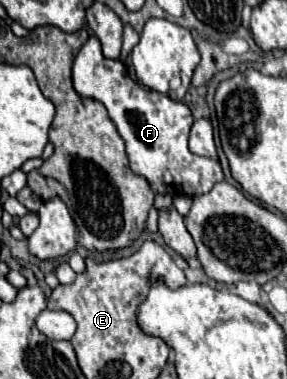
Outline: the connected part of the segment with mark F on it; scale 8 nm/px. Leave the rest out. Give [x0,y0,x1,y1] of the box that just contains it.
[73,37,223,197]

